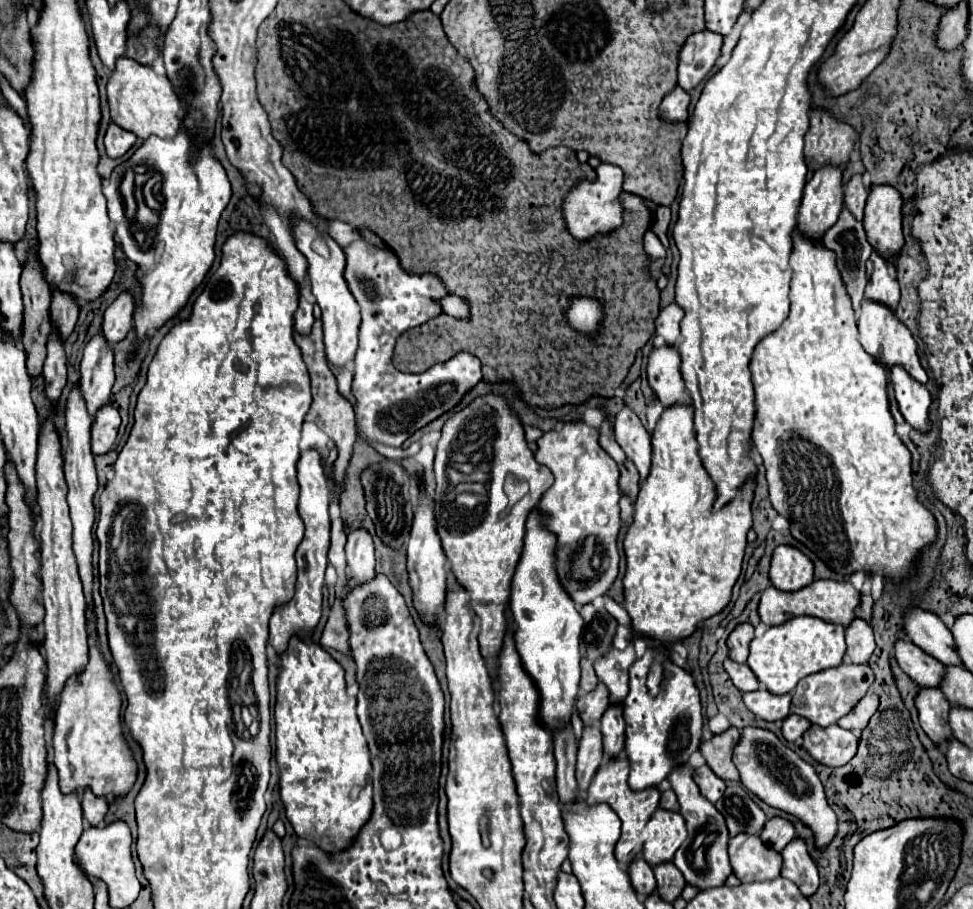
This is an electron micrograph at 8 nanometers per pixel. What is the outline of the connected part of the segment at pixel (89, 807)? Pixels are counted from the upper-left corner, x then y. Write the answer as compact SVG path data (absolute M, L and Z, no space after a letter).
M92 790L82 792L82 812L88 826L98 826L104 820L106 810L108 810L106 798L98 798L96 794L92 794Z

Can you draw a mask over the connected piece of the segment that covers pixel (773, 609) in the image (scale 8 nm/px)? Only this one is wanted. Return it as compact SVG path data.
M814 580L810 586L796 590L794 594L786 594L784 590L768 586L762 592L762 598L758 604L758 616L768 626L778 626L778 624L782 624L794 616L802 616L802 614L818 616L822 620L830 620L830 622L848 626L850 620L854 618L854 608L858 606L858 602L860 602L858 590L850 582L840 582L840 580Z

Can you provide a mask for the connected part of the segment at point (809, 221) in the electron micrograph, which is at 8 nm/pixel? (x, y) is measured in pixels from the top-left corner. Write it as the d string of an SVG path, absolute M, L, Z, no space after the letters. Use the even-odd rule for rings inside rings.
M826 164L818 168L804 186L804 196L798 212L798 230L808 238L822 238L824 232L838 220L844 208L842 168Z

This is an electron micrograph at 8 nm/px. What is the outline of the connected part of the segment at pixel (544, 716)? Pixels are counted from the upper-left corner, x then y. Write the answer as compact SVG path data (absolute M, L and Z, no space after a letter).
M538 508L526 518L524 548L512 578L510 608L516 622L514 638L518 654L524 670L530 672L540 690L540 720L550 730L560 728L570 720L572 702L580 690L578 642L584 622L566 590L558 586L558 574L554 574L554 534L542 526L542 514L538 514Z

